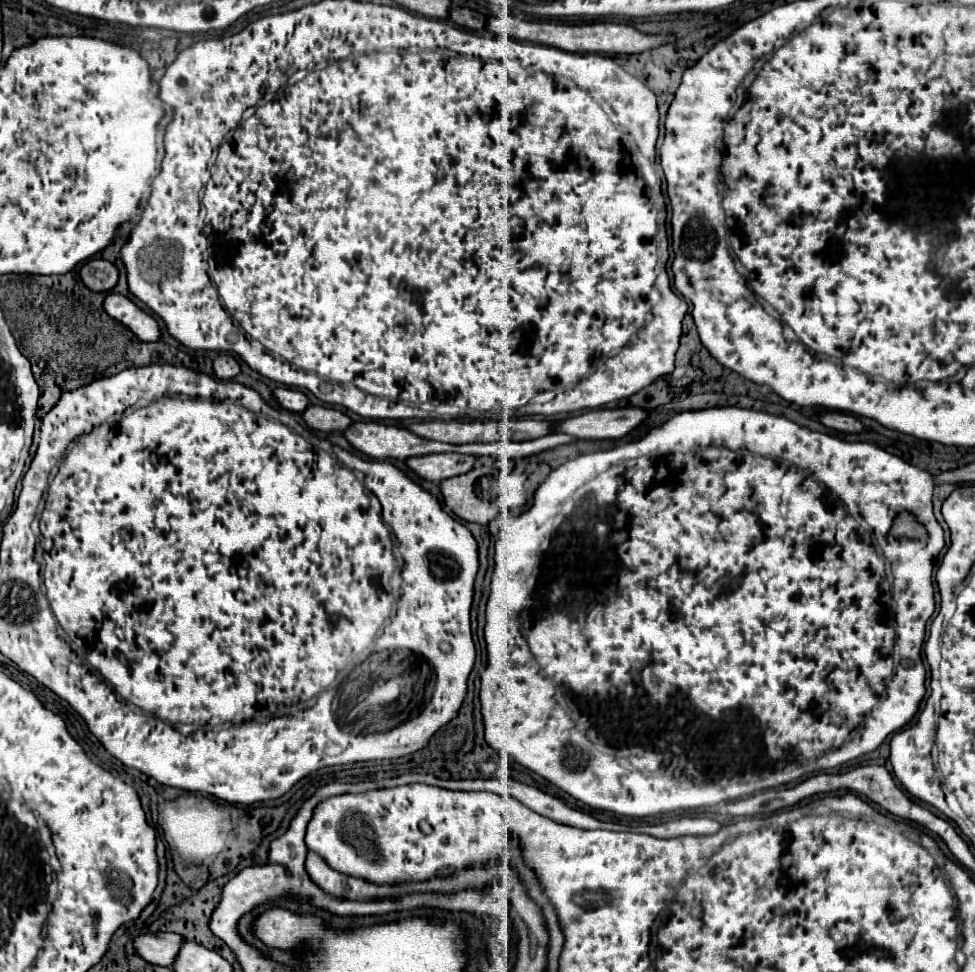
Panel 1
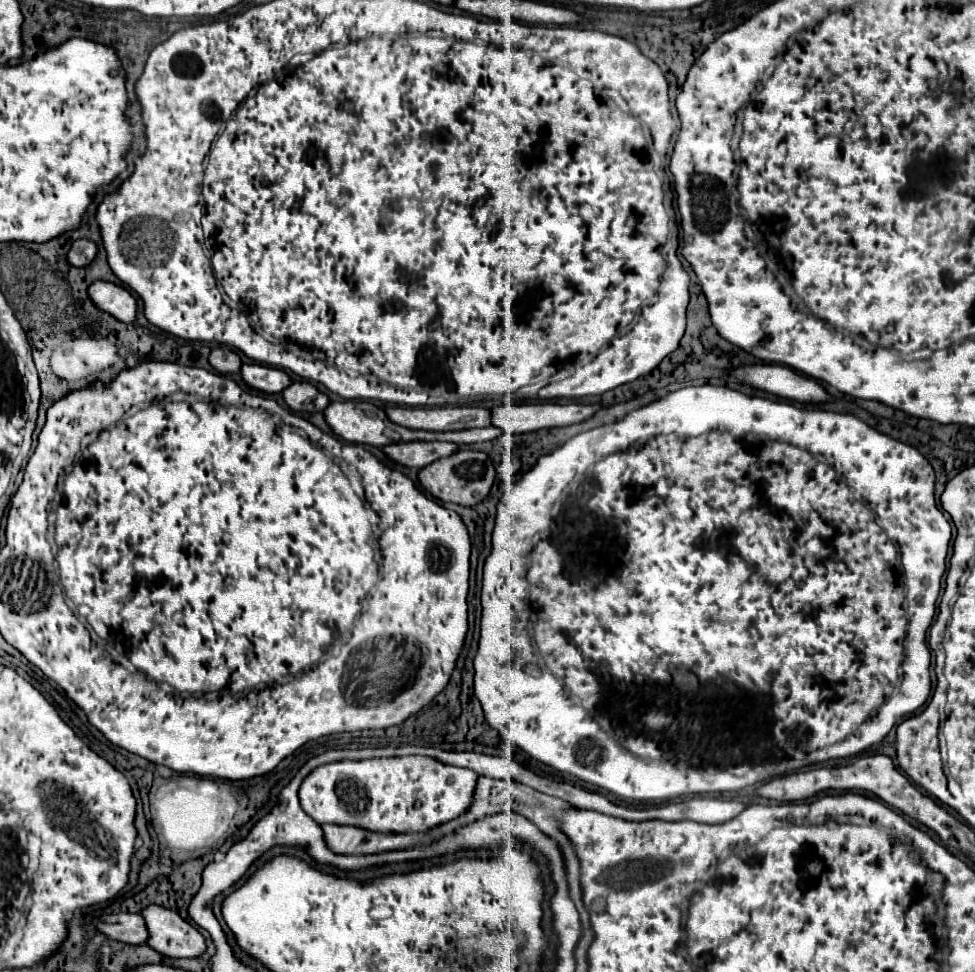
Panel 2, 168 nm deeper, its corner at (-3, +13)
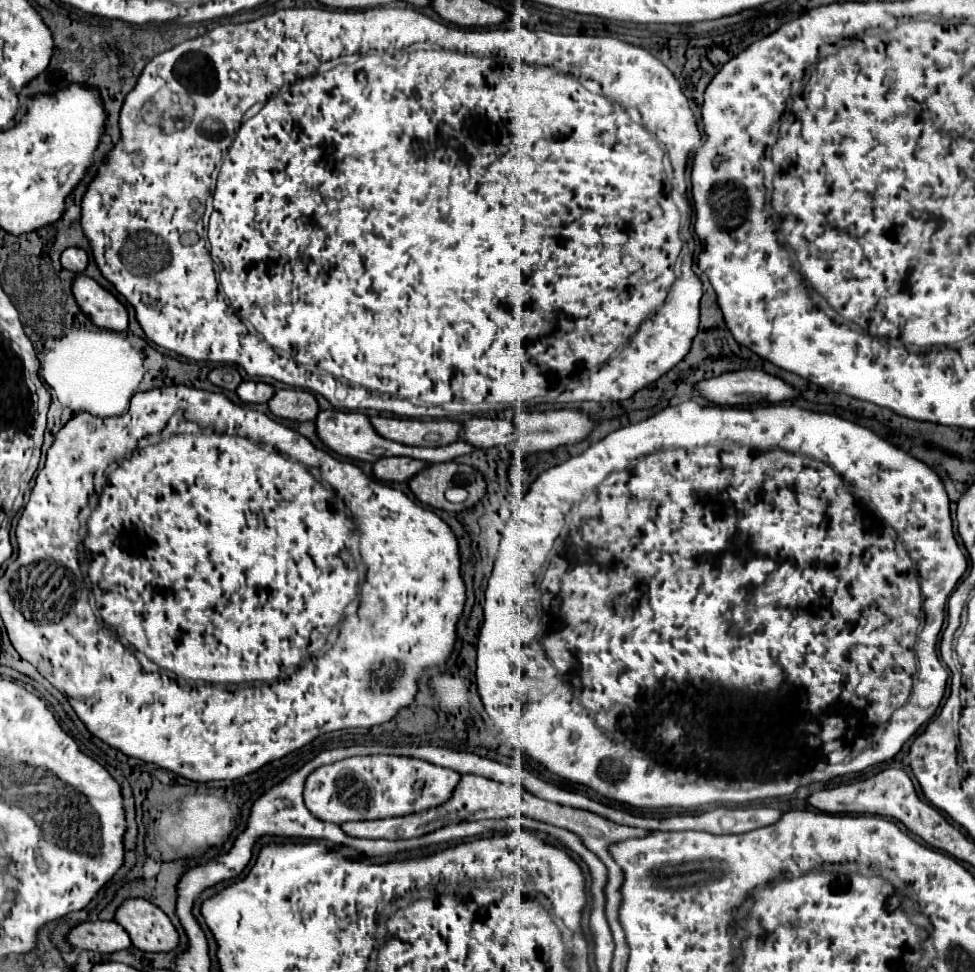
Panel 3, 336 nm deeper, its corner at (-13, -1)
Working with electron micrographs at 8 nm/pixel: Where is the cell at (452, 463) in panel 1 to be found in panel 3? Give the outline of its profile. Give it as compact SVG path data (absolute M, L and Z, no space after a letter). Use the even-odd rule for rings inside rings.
M380 458L374 464L372 472L382 482L408 482L426 466L428 462L414 460L414 458Z

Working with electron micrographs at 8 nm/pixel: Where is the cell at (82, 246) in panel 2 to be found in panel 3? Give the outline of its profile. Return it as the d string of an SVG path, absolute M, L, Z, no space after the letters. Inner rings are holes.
M68 248L60 256L60 262L66 270L70 270L74 274L82 274L88 266L88 252L82 250L82 248Z

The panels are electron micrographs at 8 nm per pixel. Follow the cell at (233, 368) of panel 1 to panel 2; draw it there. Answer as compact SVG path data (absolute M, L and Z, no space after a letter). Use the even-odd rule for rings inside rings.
M214 348L208 356L208 362L214 370L218 370L220 374L234 374L240 370L242 362L238 358L236 352L232 352L230 348Z

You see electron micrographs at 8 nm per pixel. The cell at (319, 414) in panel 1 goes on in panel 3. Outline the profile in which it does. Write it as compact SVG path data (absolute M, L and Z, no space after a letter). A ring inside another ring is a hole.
M278 390L274 398L268 402L270 410L278 418L286 420L296 420L296 422L306 422L306 420L316 420L320 406L316 398L306 392L306 390Z

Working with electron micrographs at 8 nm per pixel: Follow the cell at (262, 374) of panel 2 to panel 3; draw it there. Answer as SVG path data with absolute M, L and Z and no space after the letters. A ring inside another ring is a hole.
M242 382L238 386L238 396L242 402L248 402L248 404L262 404L262 402L268 402L268 398L272 398L276 394L274 386L266 384L266 382Z

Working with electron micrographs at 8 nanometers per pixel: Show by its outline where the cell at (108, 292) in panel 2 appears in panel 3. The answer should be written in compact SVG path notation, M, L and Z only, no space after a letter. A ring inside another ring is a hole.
M78 276L72 284L76 302L80 302L82 312L98 326L114 332L128 330L128 310L126 306L98 282L88 276Z

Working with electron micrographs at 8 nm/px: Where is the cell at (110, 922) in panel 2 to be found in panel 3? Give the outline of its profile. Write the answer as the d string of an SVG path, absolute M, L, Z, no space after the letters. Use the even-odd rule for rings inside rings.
M84 922L78 924L68 940L78 948L78 950L92 950L98 954L114 954L118 950L128 950L132 948L130 934L118 924L118 922Z

